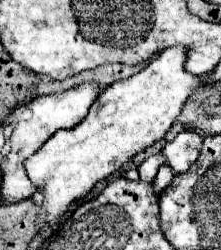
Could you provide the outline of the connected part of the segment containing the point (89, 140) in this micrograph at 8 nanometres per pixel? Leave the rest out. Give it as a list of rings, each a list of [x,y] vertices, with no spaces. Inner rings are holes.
[[[169,47],[139,73],[103,89],[91,105],[89,115],[77,127],[55,133],[25,161],[29,179],[39,185],[39,193],[43,195],[45,219],[37,221],[39,229],[55,223],[75,199],[85,197],[95,183],[107,179],[135,153],[165,137],[191,91],[199,87],[199,77],[185,71],[185,55],[187,49]]]

